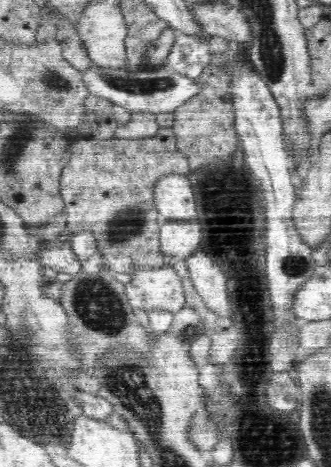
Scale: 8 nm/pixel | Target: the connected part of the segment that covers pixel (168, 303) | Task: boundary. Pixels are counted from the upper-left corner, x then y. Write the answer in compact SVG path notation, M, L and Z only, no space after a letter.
M174 268L149 269L124 283L132 310L164 310L172 314L185 306L182 280Z

